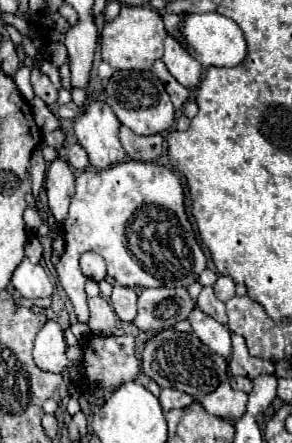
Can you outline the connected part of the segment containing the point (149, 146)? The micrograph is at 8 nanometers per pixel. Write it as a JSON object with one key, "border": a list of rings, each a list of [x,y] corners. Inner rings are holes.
{"border":[[[120,128],[120,142],[126,150],[126,154],[132,160],[144,160],[144,162],[154,162],[162,154],[162,136],[152,134],[152,136],[138,136],[128,128]]]}

